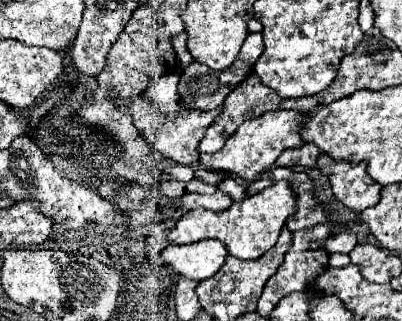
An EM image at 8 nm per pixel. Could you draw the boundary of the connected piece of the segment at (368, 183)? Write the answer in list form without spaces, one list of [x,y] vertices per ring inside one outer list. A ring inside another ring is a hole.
[[[318,155],[318,169],[328,177],[332,191],[352,211],[362,211],[380,201],[380,185],[366,173],[364,163],[336,161],[330,155]]]

